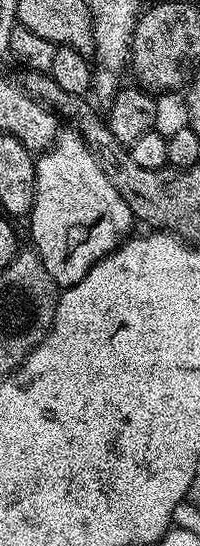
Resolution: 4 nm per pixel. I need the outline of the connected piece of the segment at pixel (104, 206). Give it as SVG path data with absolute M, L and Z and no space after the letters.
M73 127L59 128L50 148L45 153L37 154L34 170L36 191L34 205L30 208L28 218L30 237L34 240L32 245L54 282L59 287L69 287L80 283L80 279L84 279L84 275L92 271L95 263L107 257L111 251L127 240L131 232L130 224L135 224L136 218L131 213L128 203L124 203L120 191L112 187L108 175L100 171L100 163L96 163L92 151L86 146L78 130Z

